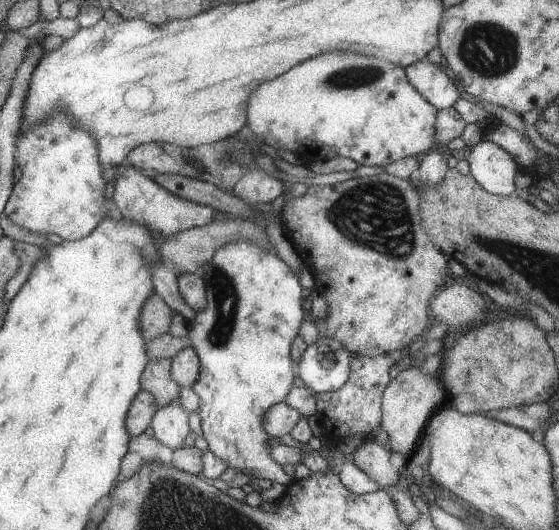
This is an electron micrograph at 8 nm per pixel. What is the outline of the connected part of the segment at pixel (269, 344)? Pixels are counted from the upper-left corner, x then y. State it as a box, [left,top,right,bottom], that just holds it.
[189,240,304,486]

